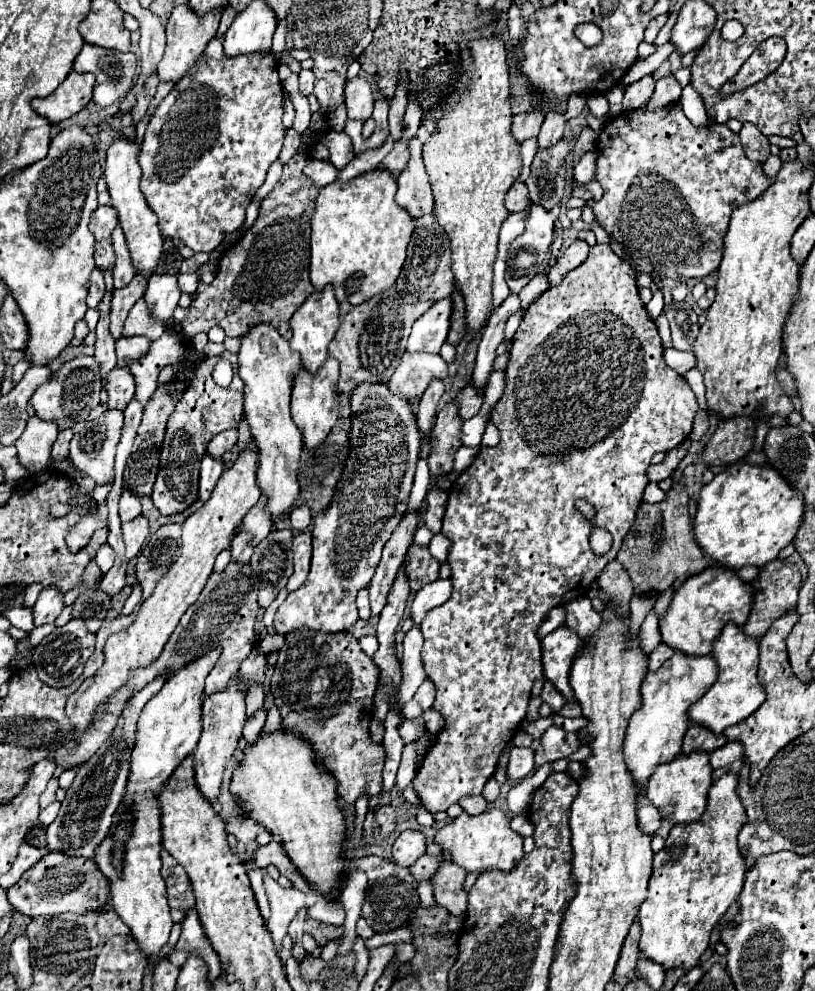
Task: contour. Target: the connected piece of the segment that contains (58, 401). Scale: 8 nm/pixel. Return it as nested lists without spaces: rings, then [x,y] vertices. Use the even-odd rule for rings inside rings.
[[[79,355],[73,361],[65,363],[59,371],[55,371],[51,375],[51,381],[41,385],[33,393],[31,405],[35,407],[35,413],[39,419],[55,421],[59,425],[59,431],[65,431],[65,429],[71,429],[75,423],[85,421],[89,417],[91,409],[99,405],[99,391],[101,391],[99,363],[95,361],[95,357]]]

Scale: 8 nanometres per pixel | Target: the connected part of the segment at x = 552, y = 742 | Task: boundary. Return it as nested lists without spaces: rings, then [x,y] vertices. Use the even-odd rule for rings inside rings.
[[[551,725],[541,735],[541,745],[535,751],[535,765],[543,765],[545,761],[557,761],[561,757],[571,755],[583,745],[583,737],[577,733],[567,733],[565,729]]]

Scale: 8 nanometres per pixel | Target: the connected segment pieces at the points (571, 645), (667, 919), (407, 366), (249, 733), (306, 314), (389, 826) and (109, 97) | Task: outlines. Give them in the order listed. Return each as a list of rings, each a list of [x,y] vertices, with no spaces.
[[[563,625],[553,633],[545,635],[541,639],[541,645],[543,645],[545,679],[549,679],[565,699],[573,699],[573,689],[569,685],[569,671],[575,657],[583,649],[583,641],[573,629],[567,629]]]
[[[727,773],[719,781],[713,783],[707,797],[707,809],[699,823],[689,825],[675,825],[669,831],[669,837],[665,839],[663,851],[655,853],[653,857],[653,873],[649,879],[649,897],[641,903],[637,913],[637,923],[641,925],[641,939],[639,949],[641,953],[663,965],[665,971],[681,967],[683,971],[691,971],[699,965],[701,955],[709,947],[709,937],[717,921],[725,915],[729,905],[737,901],[743,881],[745,881],[745,861],[737,849],[737,833],[747,821],[745,809],[741,805],[741,799],[735,793],[737,787],[737,775]]]
[[[405,353],[393,377],[389,379],[389,387],[399,397],[419,397],[431,379],[445,379],[447,363],[441,355],[427,353]]]
[[[259,709],[251,719],[247,719],[245,727],[243,727],[243,739],[247,741],[247,745],[255,745],[261,737],[261,727],[265,723],[265,717],[267,717],[267,711],[265,709]]]
[[[327,285],[323,291],[313,291],[311,297],[293,313],[293,317],[291,317],[291,329],[293,329],[291,349],[301,355],[301,363],[303,363],[305,371],[317,373],[321,369],[321,365],[325,365],[325,361],[329,357],[327,345],[333,339],[337,327],[339,327],[339,303],[335,299],[331,285]]]
[[[389,805],[377,807],[373,811],[373,815],[375,815],[375,821],[381,827],[383,835],[389,835],[395,829],[395,811],[393,811],[393,807],[389,807]]]
[[[85,43],[73,61],[73,69],[95,75],[91,101],[101,109],[107,109],[131,89],[137,71],[137,57],[131,51],[119,53],[115,49]]]

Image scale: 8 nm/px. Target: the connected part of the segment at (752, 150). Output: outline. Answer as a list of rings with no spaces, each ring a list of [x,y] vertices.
[[[745,123],[743,129],[739,131],[739,137],[741,137],[741,143],[743,143],[743,149],[747,153],[747,157],[751,161],[759,161],[759,163],[765,163],[769,159],[769,141],[765,135],[761,135],[757,131],[755,125],[751,123]]]

